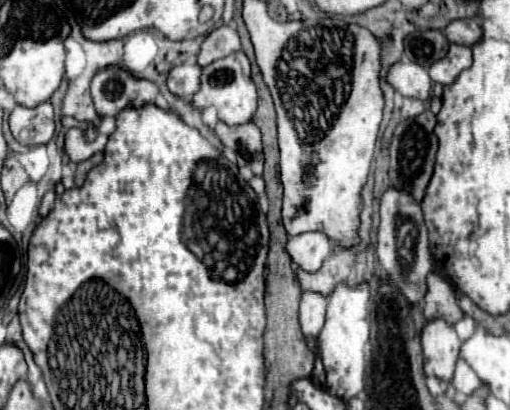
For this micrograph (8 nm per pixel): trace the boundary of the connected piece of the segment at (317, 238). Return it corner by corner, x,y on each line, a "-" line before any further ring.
320,230
304,232
298,236
290,236
286,250
300,268
314,272
318,270
318,266
322,266
324,258
330,252
330,238

